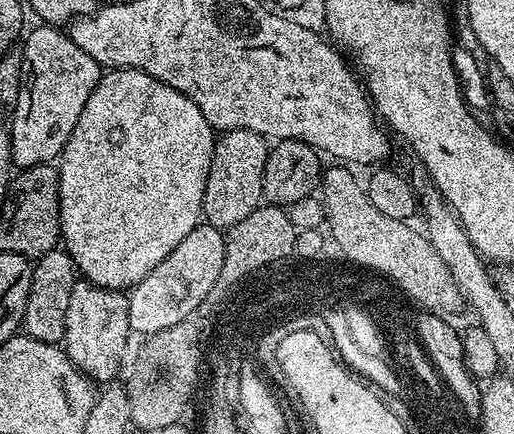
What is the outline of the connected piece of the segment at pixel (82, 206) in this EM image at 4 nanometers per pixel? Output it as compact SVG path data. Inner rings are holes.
M119 67L116 69L109 69L101 76L101 80L95 85L95 89L91 93L91 97L87 97L87 105L83 105L83 109L79 113L79 121L74 130L74 135L67 141L66 147L59 151L65 159L65 199L69 199L69 195L73 195L73 199L77 199L77 195L81 195L81 203L65 203L65 228L61 230L61 239L63 240L64 250L73 247L73 251L77 251L77 243L81 243L81 255L130 255L134 261L138 261L142 256L149 256L149 245L143 247L143 237L147 235L145 231L149 231L153 225L151 221L155 221L155 207L145 207L145 203L133 205L133 207L125 207L123 202L123 209L118 214L114 214L113 218L109 218L107 225L100 227L98 234L90 237L89 235L89 199L107 199L107 175L173 175L173 185L171 189L179 189L179 215L169 215L169 239L159 239L159 257L167 257L173 249L185 237L191 233L192 229L200 224L203 217L201 205L203 201L203 191L206 188L207 173L211 173L211 160L209 156L214 151L216 139L209 139L215 133L214 124L208 123L203 118L203 113L199 109L199 105L195 105L195 101L191 101L183 93L179 93L175 88L169 84L164 84L163 81L156 80L155 77L149 76L147 73L139 69L131 69L130 67Z

